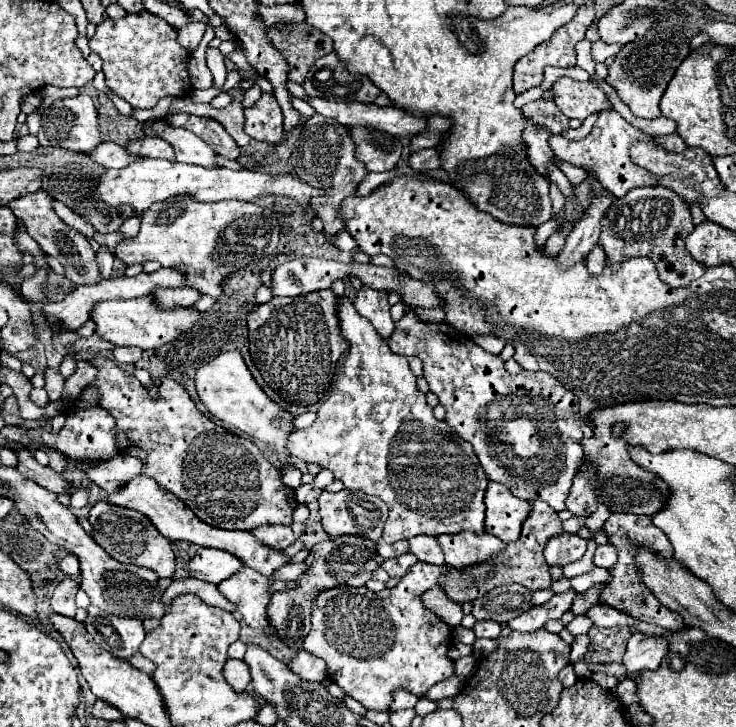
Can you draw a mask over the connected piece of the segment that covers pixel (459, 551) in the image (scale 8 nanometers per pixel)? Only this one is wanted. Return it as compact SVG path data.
M459 532L459 534L443 534L437 538L445 562L453 568L467 568L471 564L477 564L485 560L487 556L495 556L495 552L501 552L505 544L487 534L475 534L475 532Z

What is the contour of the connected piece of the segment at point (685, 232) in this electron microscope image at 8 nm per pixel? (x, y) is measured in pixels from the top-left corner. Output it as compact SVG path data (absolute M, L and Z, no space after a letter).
M641 186L627 192L623 198L615 198L607 214L601 220L599 246L603 246L607 262L615 272L623 260L647 256L653 260L659 278L671 288L685 288L693 280L701 278L707 268L693 260L687 252L685 240L693 232L689 206L663 186Z

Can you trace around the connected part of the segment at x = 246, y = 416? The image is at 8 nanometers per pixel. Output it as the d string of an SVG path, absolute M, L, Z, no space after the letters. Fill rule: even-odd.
M237 350L219 354L211 362L203 364L195 374L195 390L203 406L217 420L241 430L251 440L261 440L269 444L281 458L283 464L291 464L289 452L285 448L287 436L293 432L293 414L281 410L275 402L271 402L265 392L255 384L251 372L247 370L241 354Z

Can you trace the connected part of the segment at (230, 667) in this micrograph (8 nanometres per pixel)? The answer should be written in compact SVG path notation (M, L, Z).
M229 658L227 664L225 664L223 674L225 674L225 680L231 684L231 688L235 692L243 692L249 686L249 682L251 682L251 672L245 666L243 660L231 660Z

